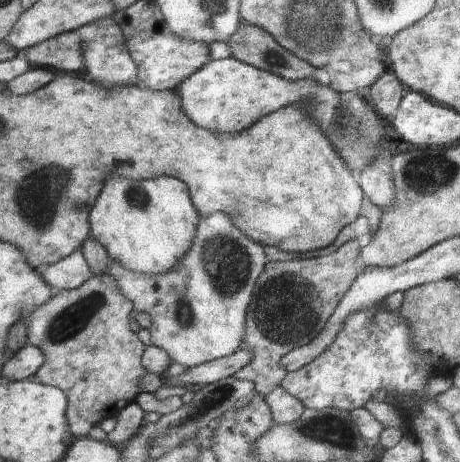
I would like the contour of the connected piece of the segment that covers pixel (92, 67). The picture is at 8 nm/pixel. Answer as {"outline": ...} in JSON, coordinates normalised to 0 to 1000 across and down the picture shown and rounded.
{"outline":[[[222,37],[222,41],[178,54],[178,58],[165,63],[165,71],[174,80],[174,106],[178,106],[183,152],[176,167],[183,167],[183,175],[217,180],[226,188],[243,188],[243,184],[257,184],[257,180],[302,182],[298,143],[287,132],[283,115],[276,113],[265,63],[246,37]]]}

